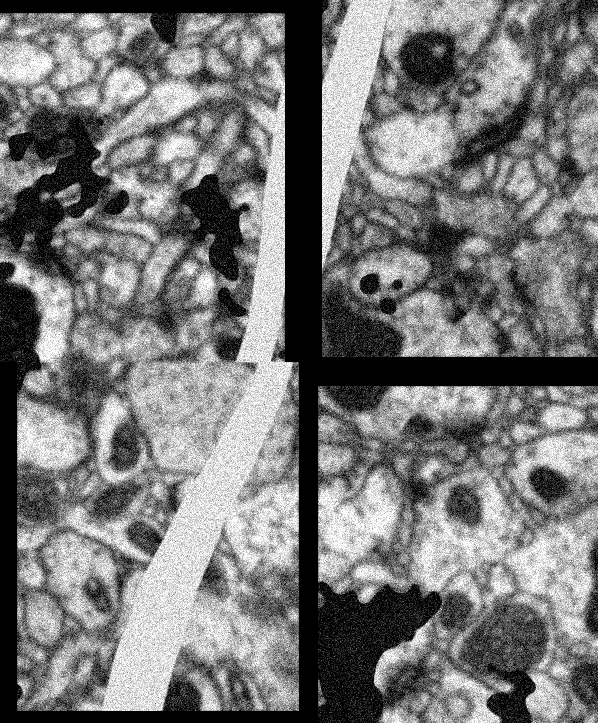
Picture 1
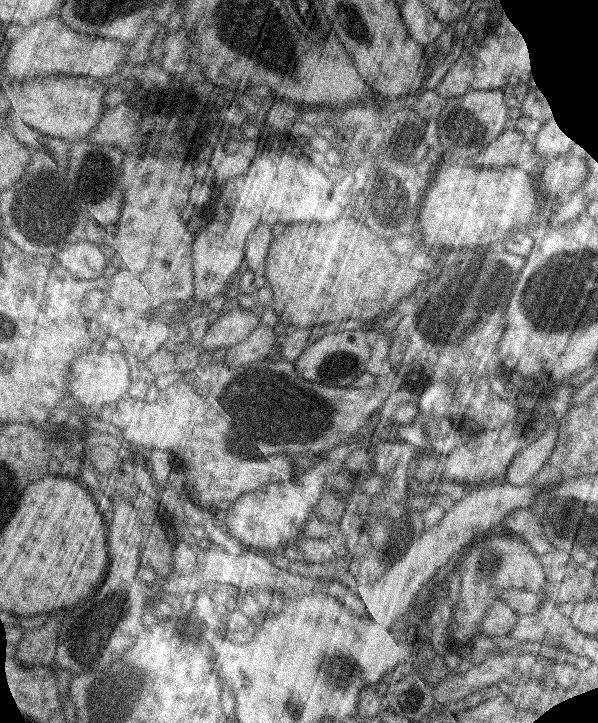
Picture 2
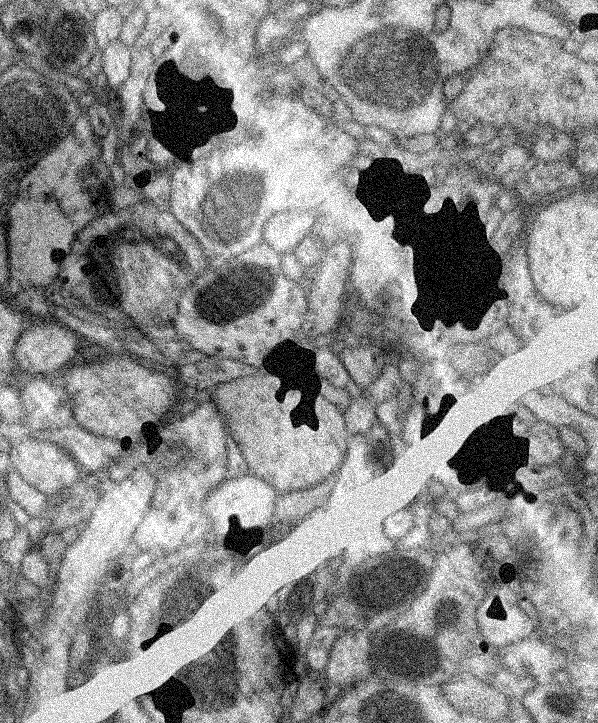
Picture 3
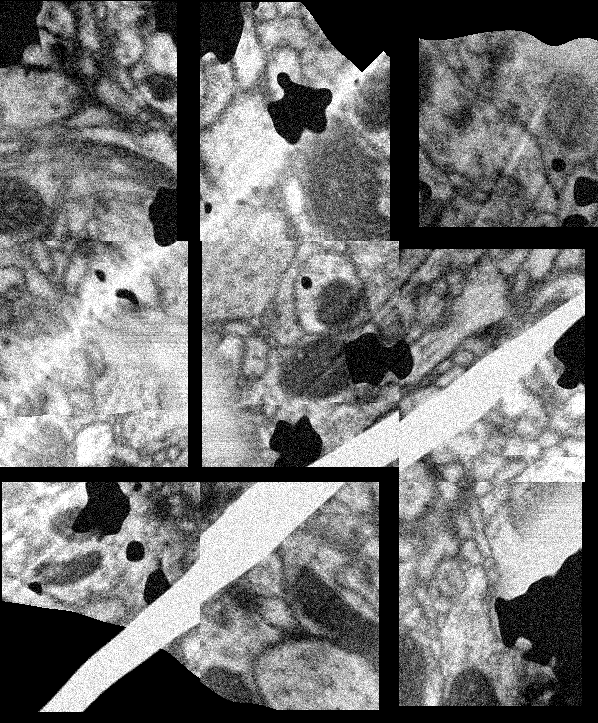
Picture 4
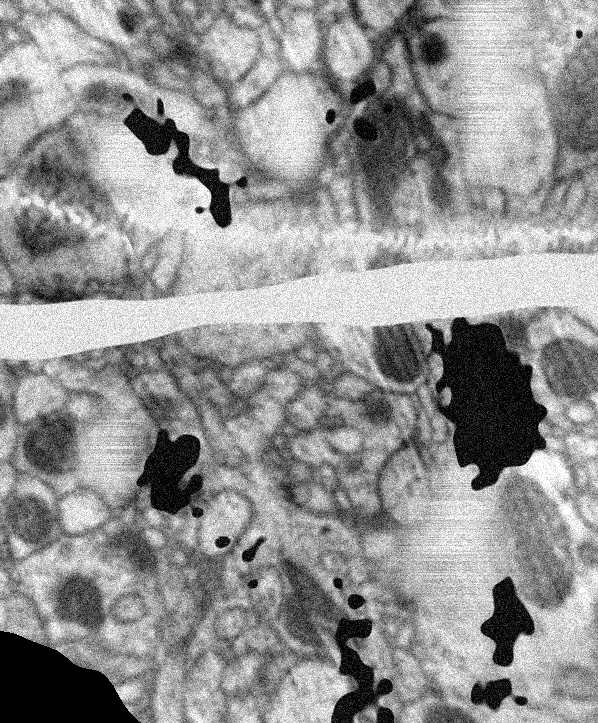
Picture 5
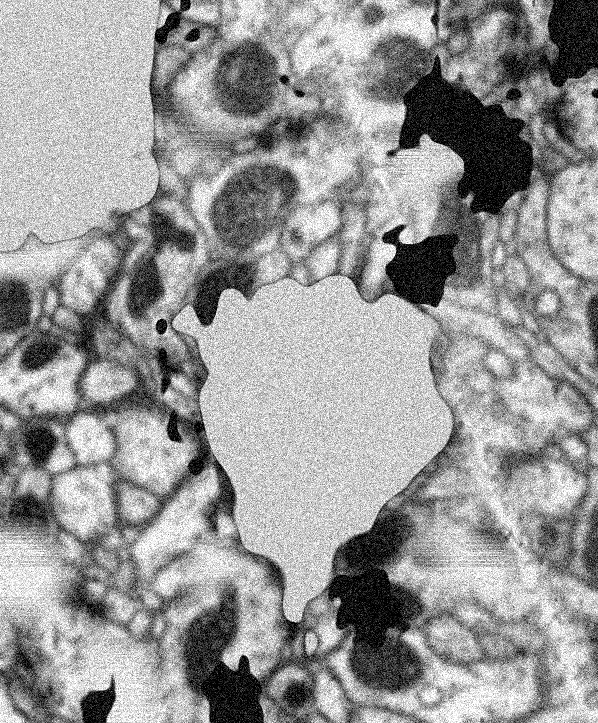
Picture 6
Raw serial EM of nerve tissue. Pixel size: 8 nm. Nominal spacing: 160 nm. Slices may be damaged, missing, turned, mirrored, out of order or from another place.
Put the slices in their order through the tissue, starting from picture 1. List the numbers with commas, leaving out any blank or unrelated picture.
1, 2, 4, 5, 3, 6

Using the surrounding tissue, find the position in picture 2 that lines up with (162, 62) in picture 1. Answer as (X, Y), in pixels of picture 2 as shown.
(510, 613)

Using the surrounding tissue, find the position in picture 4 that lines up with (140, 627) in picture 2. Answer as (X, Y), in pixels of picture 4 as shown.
(440, 664)

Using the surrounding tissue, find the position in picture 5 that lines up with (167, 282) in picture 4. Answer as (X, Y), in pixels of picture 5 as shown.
(198, 283)

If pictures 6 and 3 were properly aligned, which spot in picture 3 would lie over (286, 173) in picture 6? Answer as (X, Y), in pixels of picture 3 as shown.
(275, 171)

